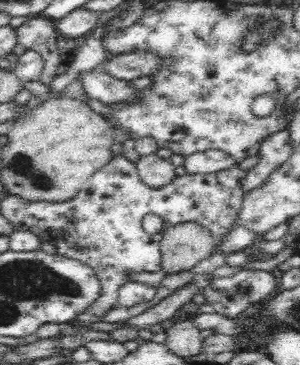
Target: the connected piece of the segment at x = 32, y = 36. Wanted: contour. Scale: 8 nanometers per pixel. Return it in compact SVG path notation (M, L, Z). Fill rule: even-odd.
M34 16L17 29L18 44L42 57L43 71L39 81L45 85L50 85L64 65L59 33L54 24L55 20L48 17Z

